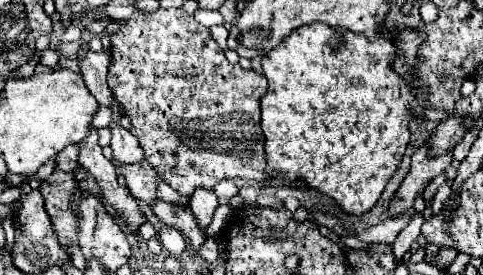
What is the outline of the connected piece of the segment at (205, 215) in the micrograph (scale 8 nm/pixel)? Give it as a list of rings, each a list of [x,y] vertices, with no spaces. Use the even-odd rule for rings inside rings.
[[[196,189],[196,193],[192,193],[190,197],[190,209],[198,221],[198,227],[204,231],[210,221],[212,221],[212,213],[218,207],[218,197],[214,191],[206,191],[206,189]]]

